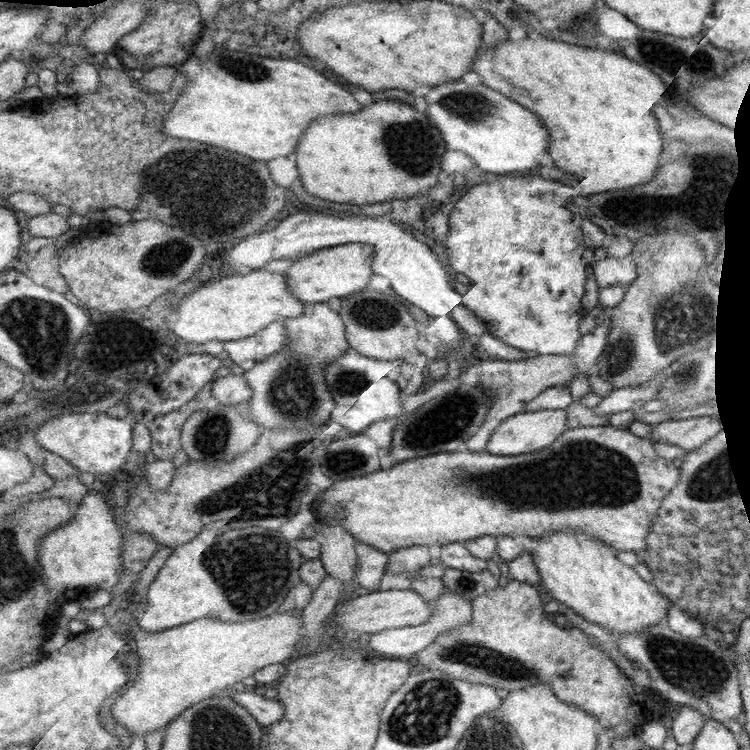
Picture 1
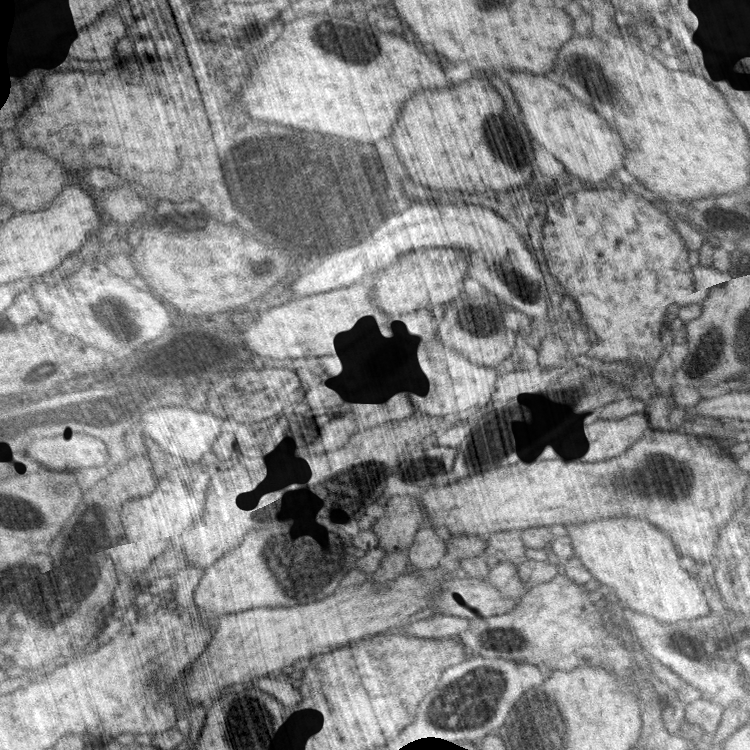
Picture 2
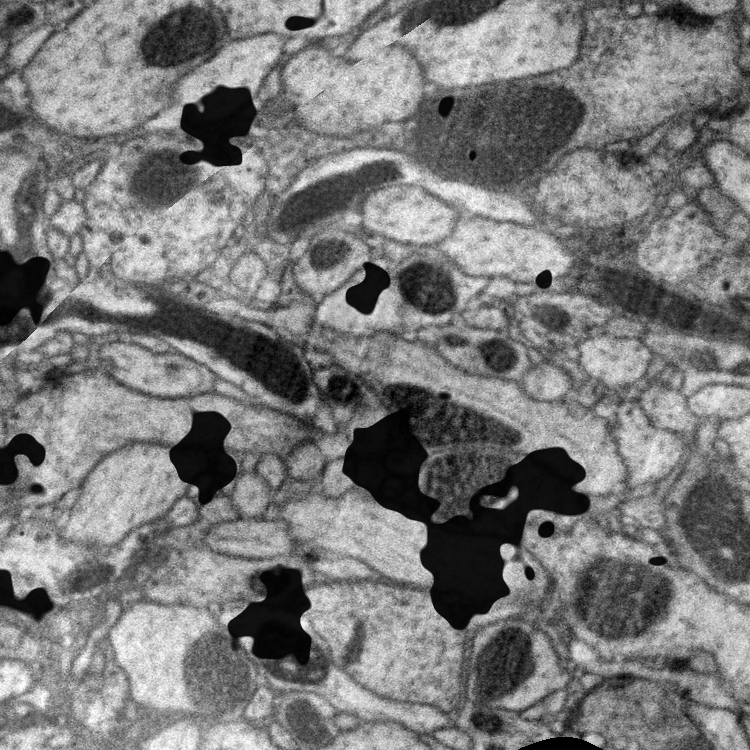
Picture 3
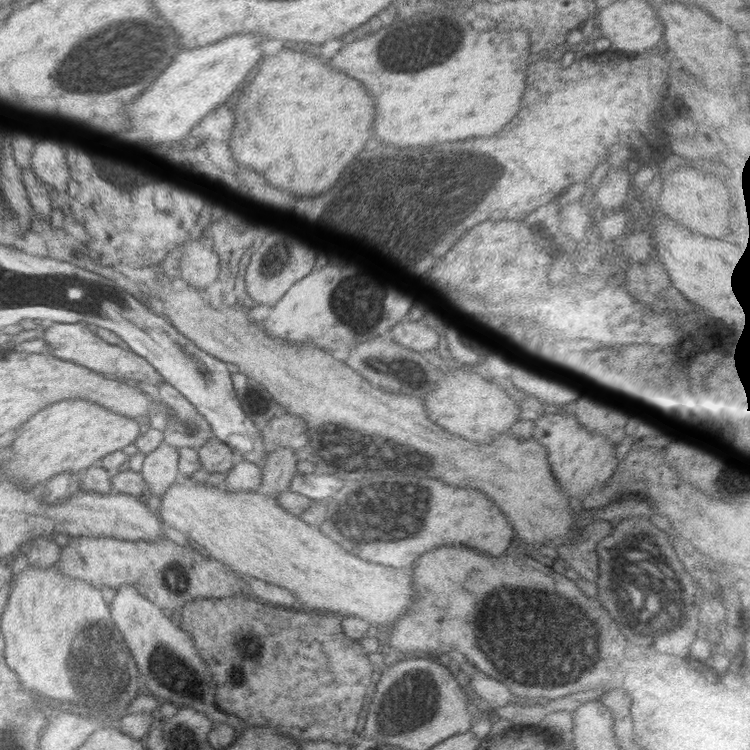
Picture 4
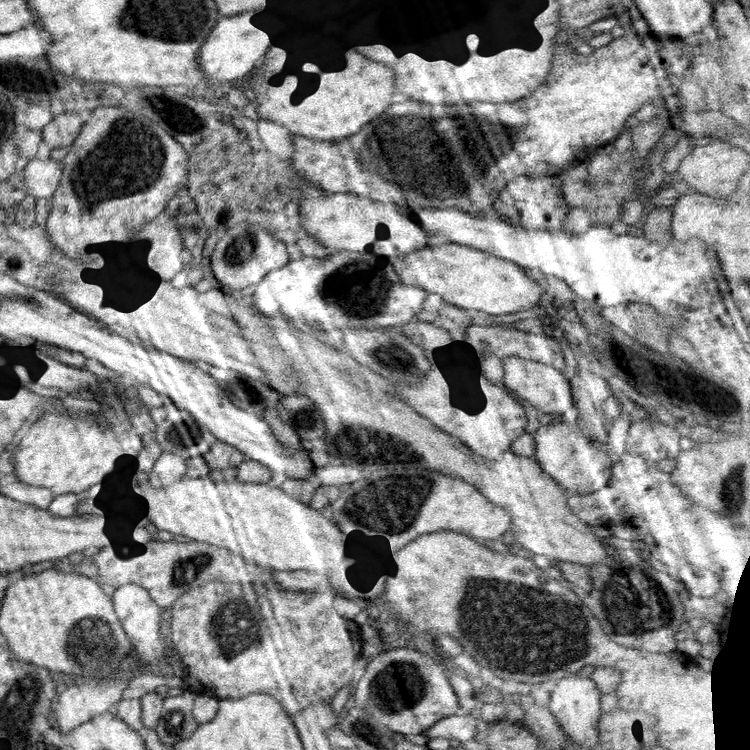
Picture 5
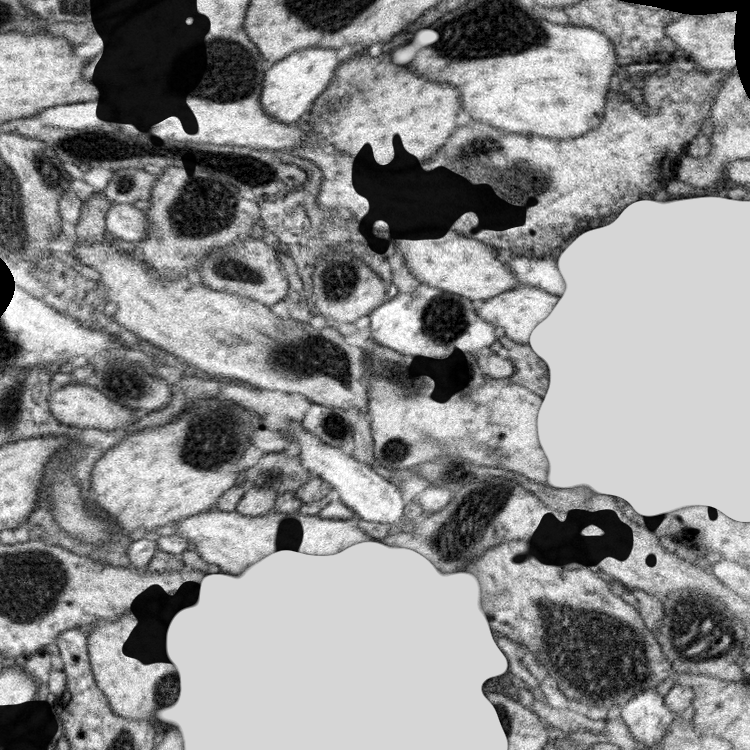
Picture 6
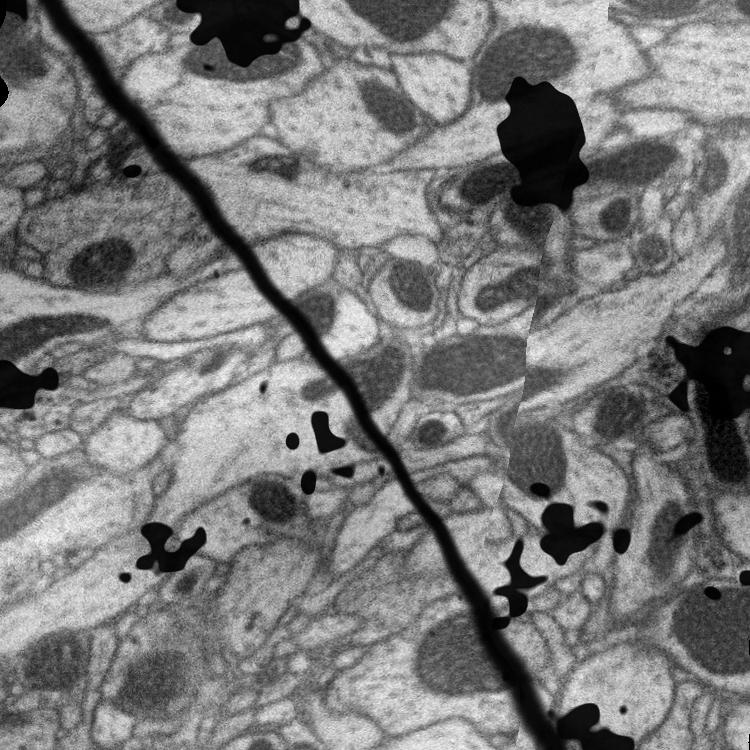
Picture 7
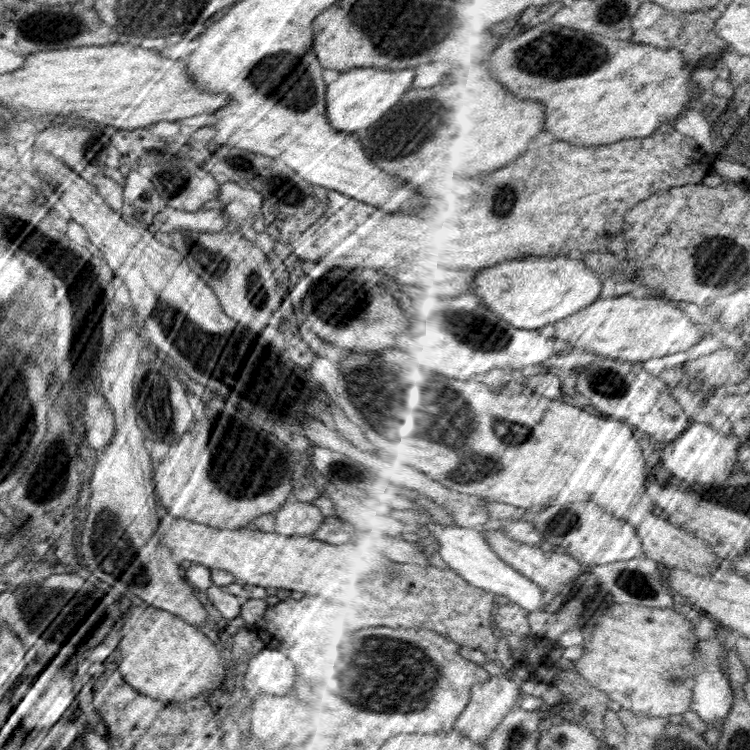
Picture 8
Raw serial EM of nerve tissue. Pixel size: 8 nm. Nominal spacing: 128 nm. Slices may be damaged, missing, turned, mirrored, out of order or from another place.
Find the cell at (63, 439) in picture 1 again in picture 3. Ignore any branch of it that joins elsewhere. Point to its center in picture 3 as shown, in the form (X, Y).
(613, 362)

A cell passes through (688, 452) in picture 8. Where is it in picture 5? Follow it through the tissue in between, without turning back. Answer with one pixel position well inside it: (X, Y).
(578, 465)

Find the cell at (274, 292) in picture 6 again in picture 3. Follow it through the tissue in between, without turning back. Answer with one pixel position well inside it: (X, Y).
(248, 273)

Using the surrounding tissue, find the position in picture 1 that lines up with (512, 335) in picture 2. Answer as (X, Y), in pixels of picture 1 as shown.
(413, 325)

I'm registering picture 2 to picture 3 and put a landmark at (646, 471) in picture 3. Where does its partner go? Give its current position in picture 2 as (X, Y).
(154, 528)

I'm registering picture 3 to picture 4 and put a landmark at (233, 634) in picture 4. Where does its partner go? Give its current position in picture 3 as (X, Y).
(341, 614)

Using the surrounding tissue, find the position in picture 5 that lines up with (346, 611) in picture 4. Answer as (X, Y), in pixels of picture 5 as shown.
(337, 594)

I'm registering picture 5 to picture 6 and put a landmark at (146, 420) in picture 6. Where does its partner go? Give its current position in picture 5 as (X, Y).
(72, 378)

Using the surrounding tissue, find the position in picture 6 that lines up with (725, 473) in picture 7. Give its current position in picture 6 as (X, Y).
(2, 447)

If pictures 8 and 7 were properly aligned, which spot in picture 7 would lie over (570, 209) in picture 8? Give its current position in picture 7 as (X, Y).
(230, 201)

